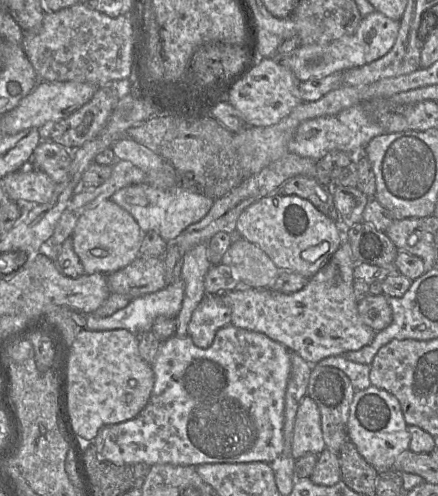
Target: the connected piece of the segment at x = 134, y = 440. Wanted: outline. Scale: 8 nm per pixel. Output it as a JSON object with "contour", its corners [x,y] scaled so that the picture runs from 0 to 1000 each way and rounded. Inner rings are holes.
{"contour":[[[530,653],[500,663],[479,700],[470,704],[452,702],[443,696],[436,679],[393,679],[370,685],[361,714],[347,732],[352,750],[352,778],[345,802],[336,819],[304,845],[237,859],[208,893],[215,893],[221,909],[242,927],[263,935],[304,938],[315,931],[331,931],[340,938],[352,935],[395,935],[452,940],[473,933],[553,933],[553,931],[603,931],[628,933],[646,913],[648,883],[648,817],[655,772],[664,746],[662,718],[658,704],[639,692],[619,685],[607,675],[550,661]]]}

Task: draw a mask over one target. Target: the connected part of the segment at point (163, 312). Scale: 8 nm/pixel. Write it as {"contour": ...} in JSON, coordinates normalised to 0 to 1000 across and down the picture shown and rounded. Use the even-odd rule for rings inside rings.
{"contour":[[[411,563],[352,591],[306,601],[288,619],[244,639],[199,633],[196,665],[285,663],[306,675],[347,665],[358,639],[402,641],[416,615],[422,573]]]}

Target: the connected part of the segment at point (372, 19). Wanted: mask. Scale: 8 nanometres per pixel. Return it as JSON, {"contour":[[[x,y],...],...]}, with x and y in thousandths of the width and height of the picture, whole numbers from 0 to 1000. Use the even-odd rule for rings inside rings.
{"contour":[[[856,20],[824,38],[820,52],[801,71],[737,91],[692,89],[658,113],[628,117],[646,133],[664,141],[687,165],[712,157],[749,153],[765,145],[785,145],[842,129],[884,109],[902,87],[911,52],[913,42],[895,40]]]}

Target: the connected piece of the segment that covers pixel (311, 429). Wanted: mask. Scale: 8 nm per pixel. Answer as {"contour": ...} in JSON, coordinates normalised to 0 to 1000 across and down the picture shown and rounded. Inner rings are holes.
{"contour":[[[696,796],[671,849],[664,919],[676,927],[699,915],[728,917],[742,905],[728,823]]]}

